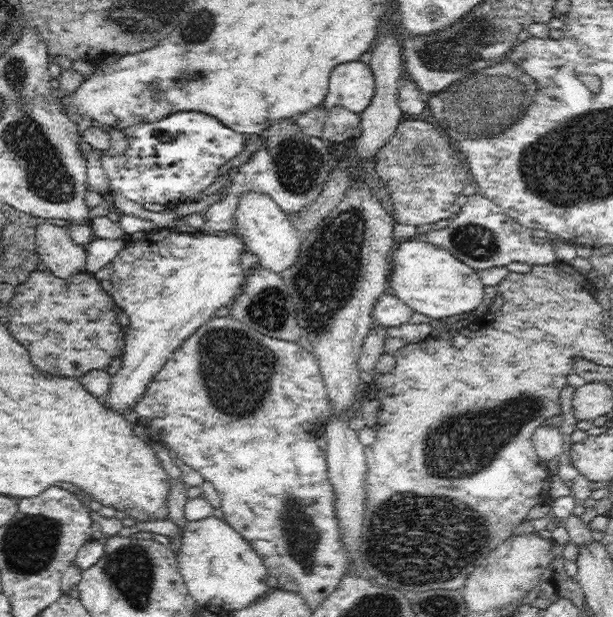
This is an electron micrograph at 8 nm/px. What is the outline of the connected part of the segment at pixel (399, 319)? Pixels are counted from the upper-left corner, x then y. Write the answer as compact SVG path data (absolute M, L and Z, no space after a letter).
M387 291L377 300L373 308L373 320L377 324L385 326L401 326L411 320L414 310L407 306L392 291Z

